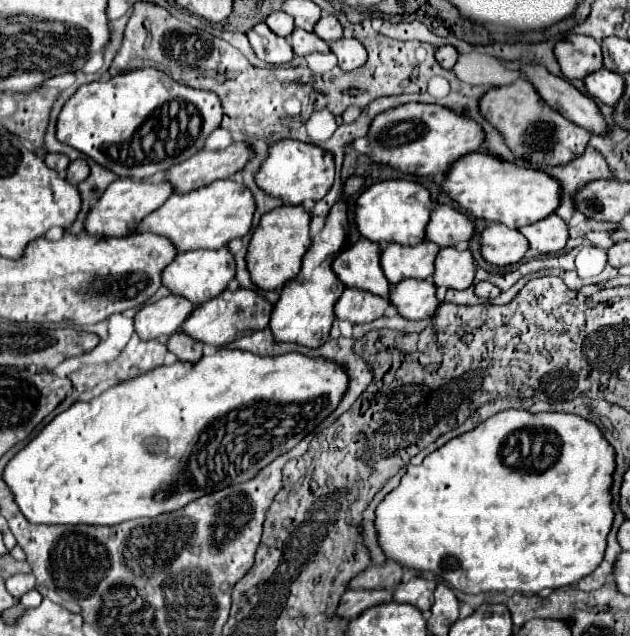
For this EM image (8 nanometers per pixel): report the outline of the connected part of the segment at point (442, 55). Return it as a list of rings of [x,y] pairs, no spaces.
[[[440,46],[438,50],[436,50],[436,60],[438,60],[438,64],[442,66],[442,68],[446,68],[446,70],[452,70],[454,68],[454,64],[456,64],[456,60],[458,60],[458,50],[454,48],[454,46]]]

